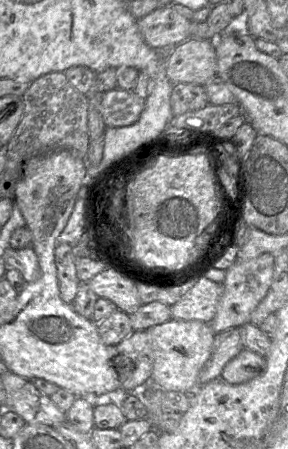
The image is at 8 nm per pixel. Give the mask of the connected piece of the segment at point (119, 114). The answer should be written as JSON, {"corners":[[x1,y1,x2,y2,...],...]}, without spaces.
{"corners":[[113,89,104,92,100,104,100,113,106,127,123,127,135,123,144,108,145,98,136,95,133,90]]}

